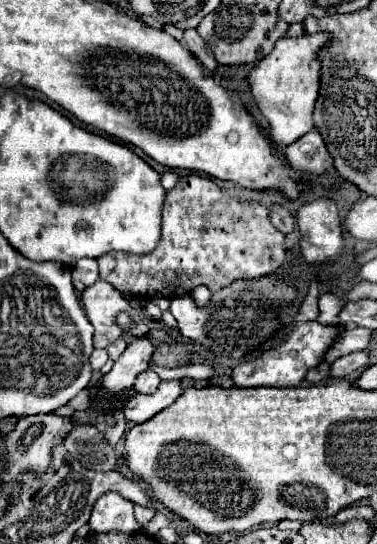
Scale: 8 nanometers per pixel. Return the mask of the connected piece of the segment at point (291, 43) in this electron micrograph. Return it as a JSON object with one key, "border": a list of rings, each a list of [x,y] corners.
{"border":[[[326,34],[280,38],[274,50],[266,58],[262,58],[262,62],[250,72],[250,88],[260,112],[268,120],[268,136],[270,140],[280,142],[280,148],[286,148],[314,128],[312,110],[318,98],[320,76],[320,62],[316,60],[316,52],[320,50],[320,46],[324,46],[326,40]]]}

